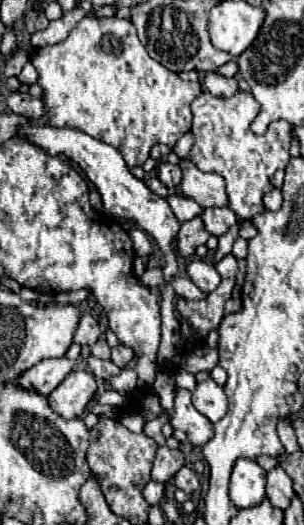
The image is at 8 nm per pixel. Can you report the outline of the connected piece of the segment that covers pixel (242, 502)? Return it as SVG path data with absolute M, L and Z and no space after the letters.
M239 459L231 473L229 495L239 509L261 503L265 499L265 469L253 459Z

